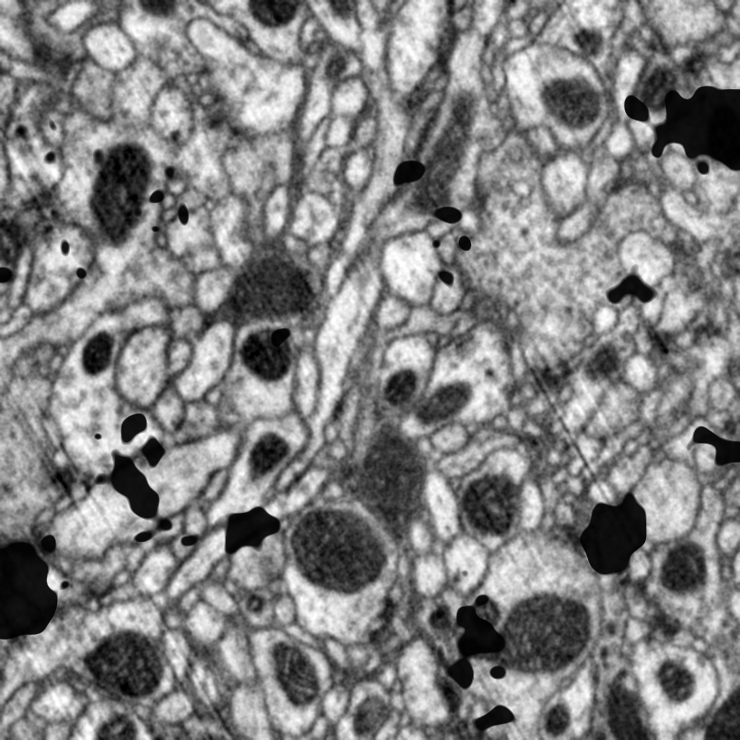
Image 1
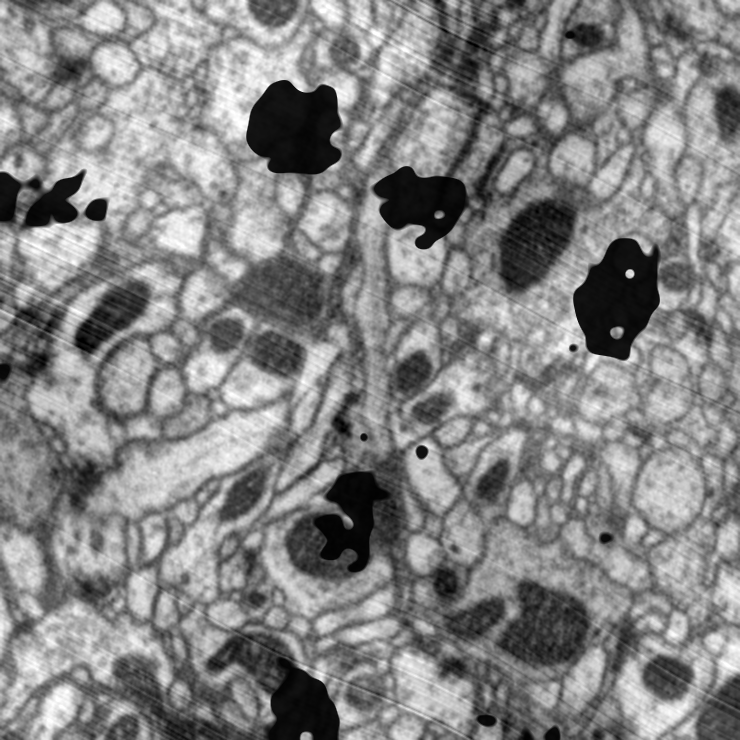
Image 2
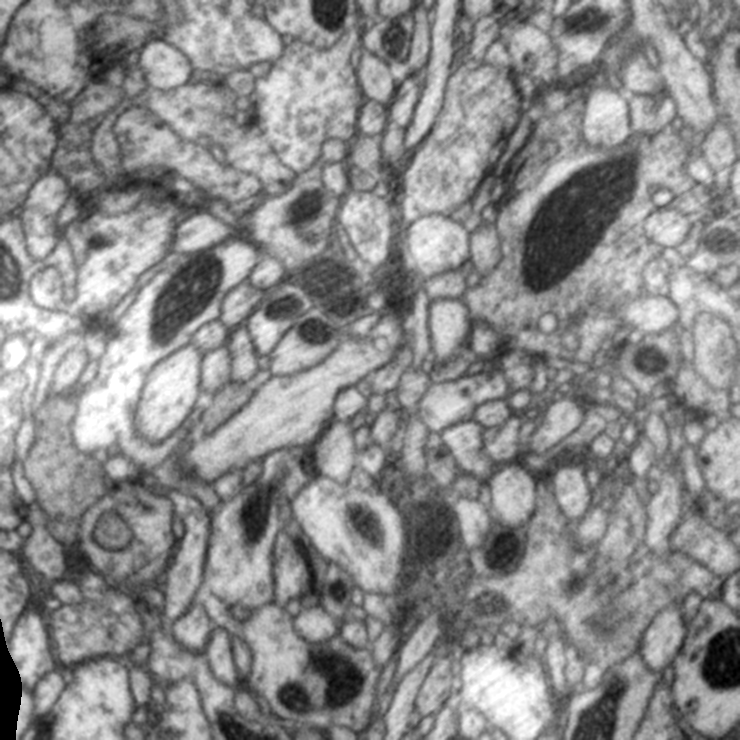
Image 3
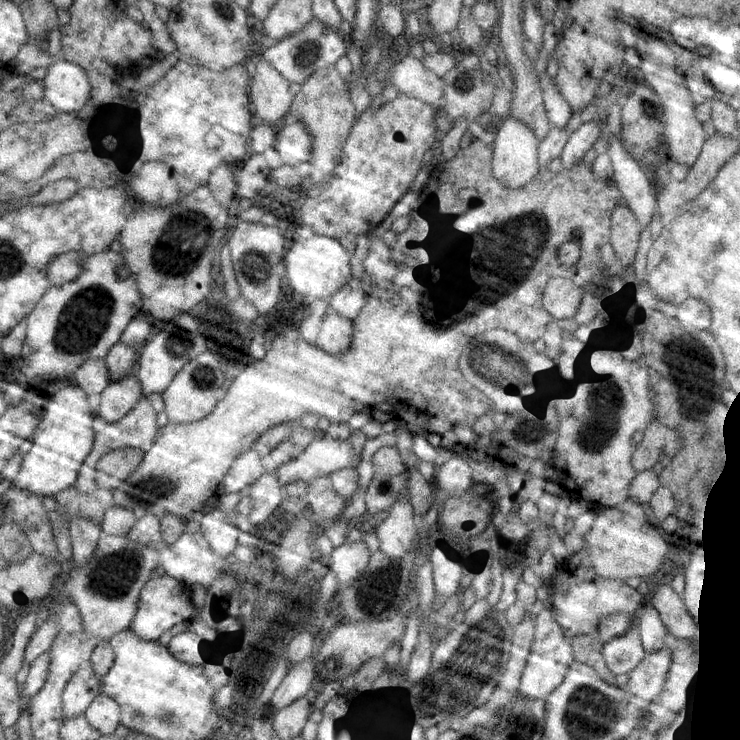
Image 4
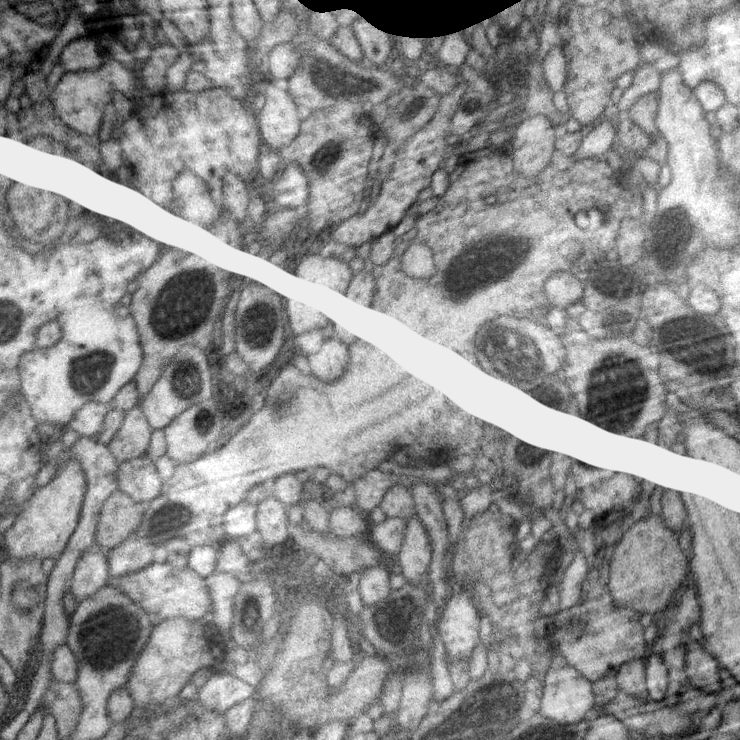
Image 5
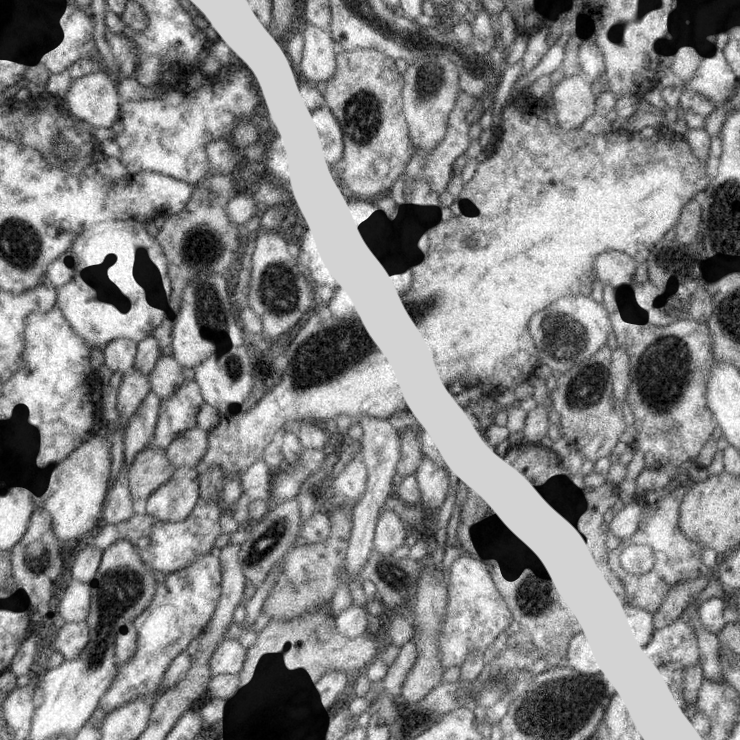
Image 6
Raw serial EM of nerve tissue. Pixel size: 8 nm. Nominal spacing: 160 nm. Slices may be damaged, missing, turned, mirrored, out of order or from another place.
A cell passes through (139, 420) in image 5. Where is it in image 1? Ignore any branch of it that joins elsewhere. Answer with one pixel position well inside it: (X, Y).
(168, 410)

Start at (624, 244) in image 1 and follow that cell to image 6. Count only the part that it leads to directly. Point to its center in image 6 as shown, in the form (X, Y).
(615, 269)

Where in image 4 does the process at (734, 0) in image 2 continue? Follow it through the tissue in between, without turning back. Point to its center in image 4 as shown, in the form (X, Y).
(684, 139)

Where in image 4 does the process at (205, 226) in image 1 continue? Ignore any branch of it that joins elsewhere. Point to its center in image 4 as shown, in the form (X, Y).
(66, 269)

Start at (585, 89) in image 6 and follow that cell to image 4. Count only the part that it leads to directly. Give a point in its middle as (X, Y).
(515, 156)

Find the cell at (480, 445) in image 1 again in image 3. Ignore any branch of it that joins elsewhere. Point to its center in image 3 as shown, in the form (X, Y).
(500, 441)

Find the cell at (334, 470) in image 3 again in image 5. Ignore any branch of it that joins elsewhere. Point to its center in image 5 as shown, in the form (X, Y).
(222, 586)

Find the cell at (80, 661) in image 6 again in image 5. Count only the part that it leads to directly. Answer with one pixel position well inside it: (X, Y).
(107, 633)

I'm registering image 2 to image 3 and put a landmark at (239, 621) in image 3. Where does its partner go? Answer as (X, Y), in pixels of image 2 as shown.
(174, 613)

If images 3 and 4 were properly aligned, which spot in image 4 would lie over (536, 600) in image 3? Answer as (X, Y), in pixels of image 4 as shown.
(406, 652)

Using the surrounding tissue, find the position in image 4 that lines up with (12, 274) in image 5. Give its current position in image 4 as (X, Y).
(2, 204)

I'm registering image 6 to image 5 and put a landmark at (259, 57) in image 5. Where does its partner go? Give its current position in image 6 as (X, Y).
(310, 3)

